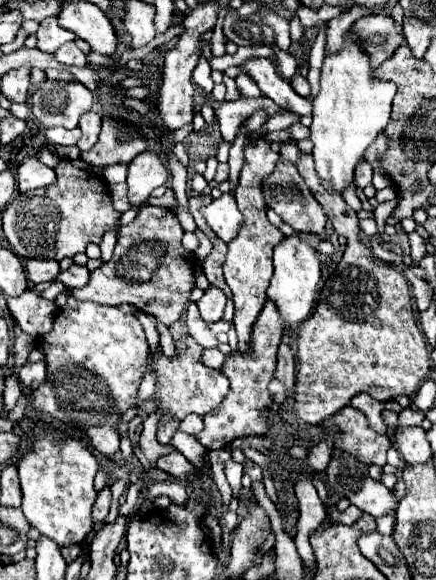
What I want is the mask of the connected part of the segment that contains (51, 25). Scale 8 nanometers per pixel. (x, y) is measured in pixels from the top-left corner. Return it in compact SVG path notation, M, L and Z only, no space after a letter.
M46 17L40 23L40 29L36 31L36 39L38 39L38 49L42 53L54 53L60 45L76 39L76 35L72 31L66 31L58 25L56 17Z

